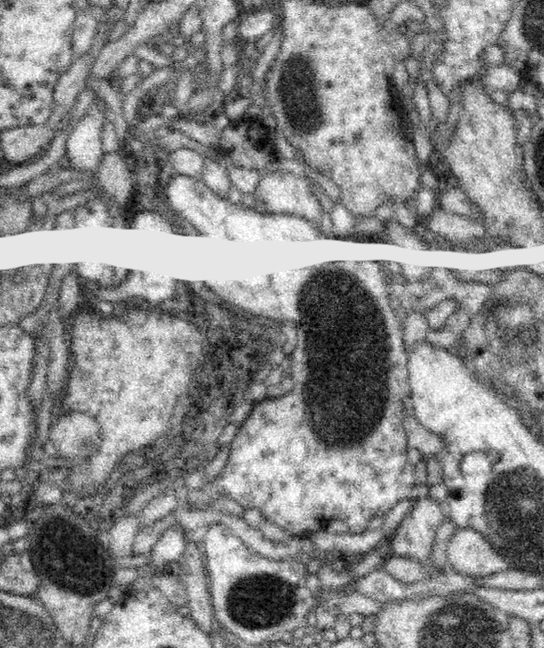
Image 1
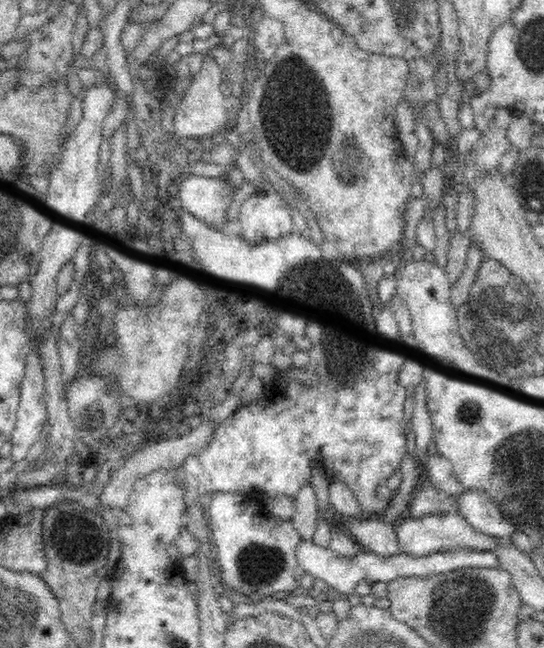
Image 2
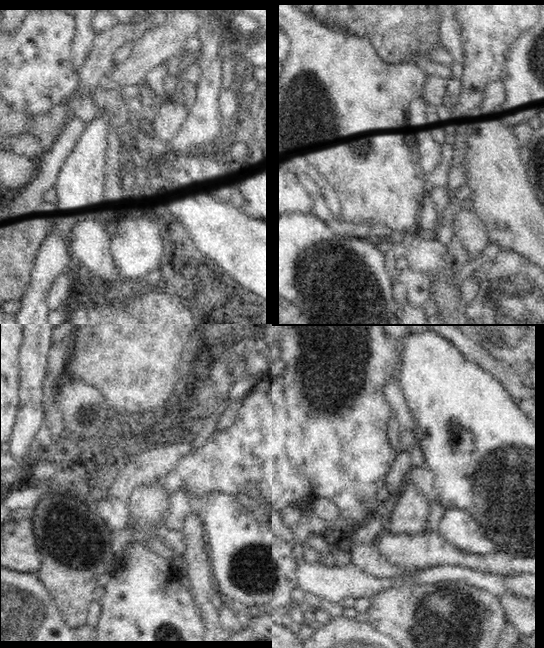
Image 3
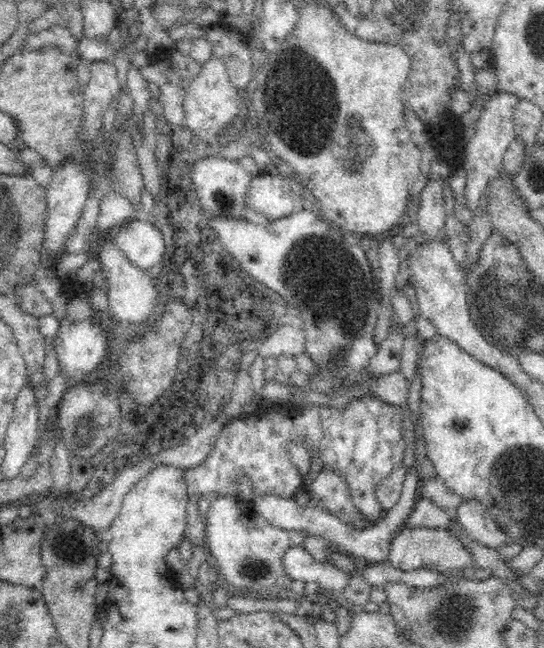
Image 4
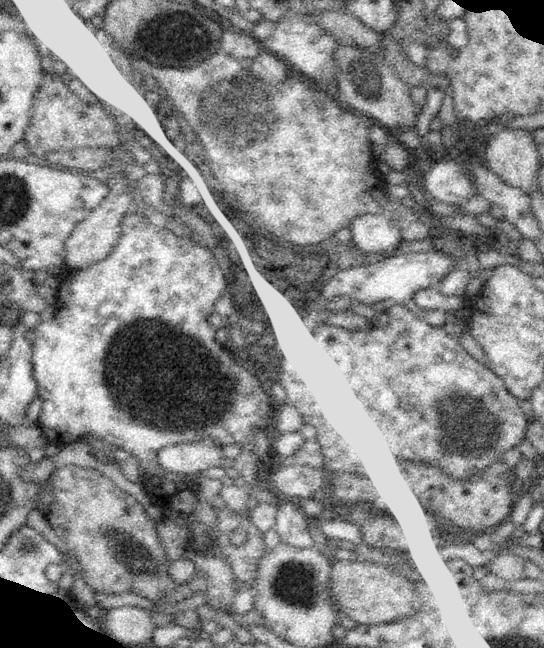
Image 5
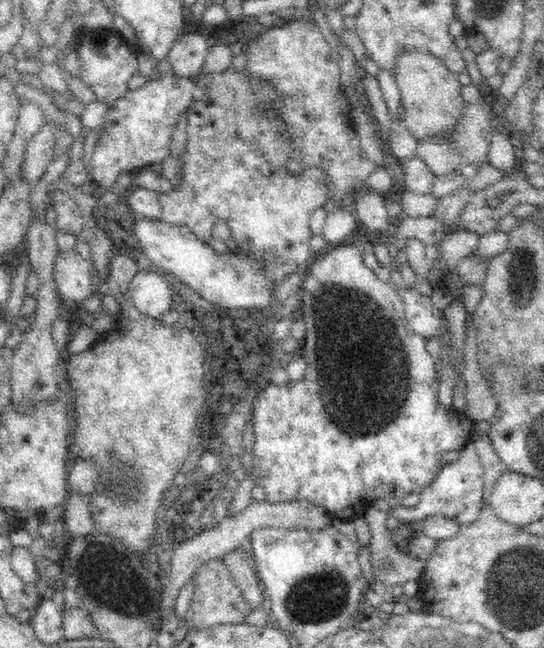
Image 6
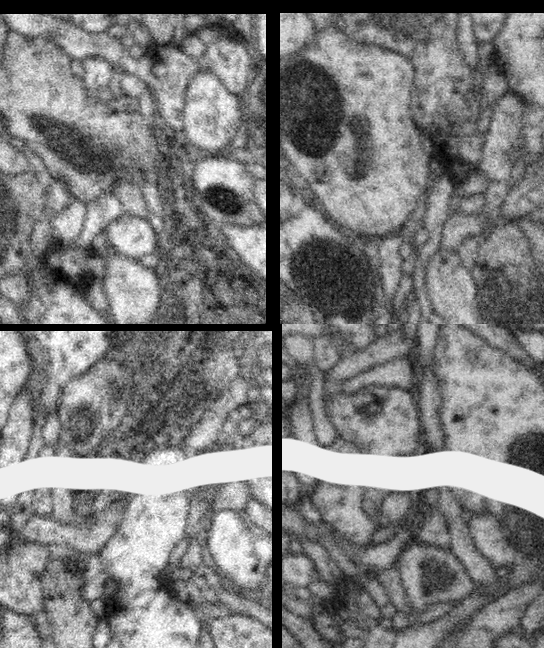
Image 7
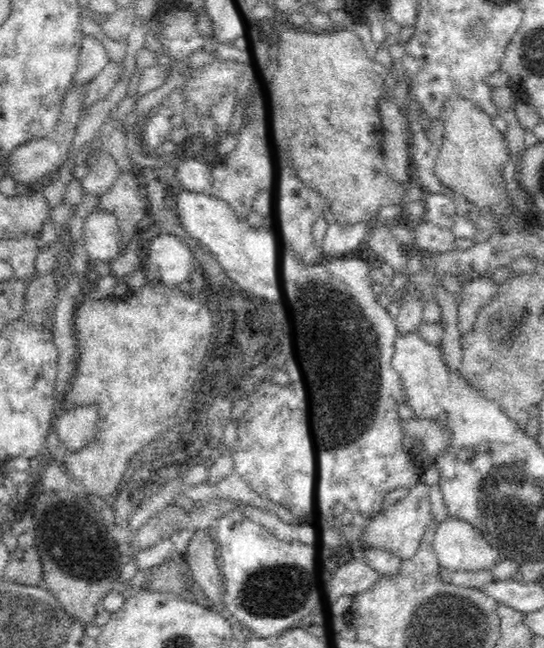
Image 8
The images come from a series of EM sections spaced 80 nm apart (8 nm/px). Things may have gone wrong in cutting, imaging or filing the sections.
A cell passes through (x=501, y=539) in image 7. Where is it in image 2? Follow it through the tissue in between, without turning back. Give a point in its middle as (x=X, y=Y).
(x=478, y=509)

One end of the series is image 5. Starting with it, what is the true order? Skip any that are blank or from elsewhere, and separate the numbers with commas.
5, 6, 8, 1, 3, 2, 4, 7

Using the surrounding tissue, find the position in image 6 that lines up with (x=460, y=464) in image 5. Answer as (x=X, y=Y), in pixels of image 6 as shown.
(x=287, y=94)

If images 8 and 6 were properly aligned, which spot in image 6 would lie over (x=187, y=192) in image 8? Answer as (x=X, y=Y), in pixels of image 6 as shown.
(x=147, y=220)

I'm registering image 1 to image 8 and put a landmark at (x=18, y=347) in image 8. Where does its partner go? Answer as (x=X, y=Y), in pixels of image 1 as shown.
(x=9, y=359)

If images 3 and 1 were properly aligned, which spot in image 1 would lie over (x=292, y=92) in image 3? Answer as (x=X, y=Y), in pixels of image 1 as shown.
(x=283, y=59)

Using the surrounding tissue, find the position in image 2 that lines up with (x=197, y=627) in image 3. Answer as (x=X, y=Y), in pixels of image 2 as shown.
(x=200, y=631)

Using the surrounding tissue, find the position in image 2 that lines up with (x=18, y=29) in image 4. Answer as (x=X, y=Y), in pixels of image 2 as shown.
(x=13, y=42)

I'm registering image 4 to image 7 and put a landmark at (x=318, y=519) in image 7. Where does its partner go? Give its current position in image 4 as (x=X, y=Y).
(x=310, y=506)

